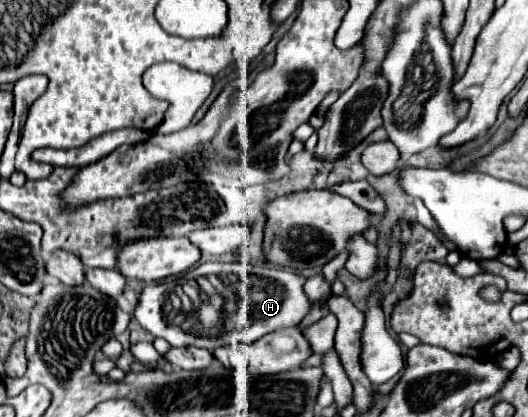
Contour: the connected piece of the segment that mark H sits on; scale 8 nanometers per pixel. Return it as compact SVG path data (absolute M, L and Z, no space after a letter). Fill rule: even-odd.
M202 263L192 267L188 273L182 273L178 277L168 277L162 283L144 287L140 295L140 303L134 309L134 315L138 323L150 331L154 337L166 339L172 347L204 347L204 349L218 349L220 345L230 343L254 343L258 337L264 337L266 333L272 333L274 329L282 327L294 327L298 325L312 307L312 301L304 293L304 281L306 277L296 275L286 269L270 267L270 269L246 269L246 283L248 283L248 295L236 295L236 263ZM210 293L220 295L220 307L210 303Z

